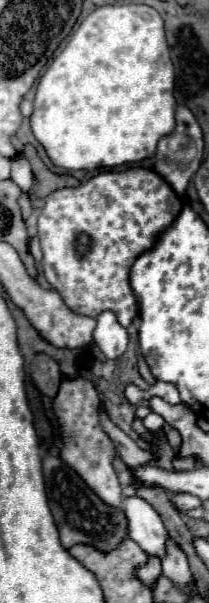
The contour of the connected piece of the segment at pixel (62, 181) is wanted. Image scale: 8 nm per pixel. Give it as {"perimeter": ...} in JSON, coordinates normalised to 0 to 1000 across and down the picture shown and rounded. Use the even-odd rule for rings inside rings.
{"perimeter":[[[120,242],[120,249],[110,249],[100,255],[139,265],[139,272],[148,272],[148,279],[158,279],[158,292],[167,292],[158,312],[148,312],[148,318],[139,318],[148,332],[167,332],[167,328],[215,328],[215,325],[234,325],[244,318],[263,318],[263,315],[282,315],[282,312],[378,308],[378,305],[388,305],[368,295],[349,295],[349,292],[330,292],[330,289],[292,292],[292,289],[244,285],[244,282],[206,272],[206,265],[187,262],[187,255],[177,255],[177,249],[167,249],[158,242]]]}

